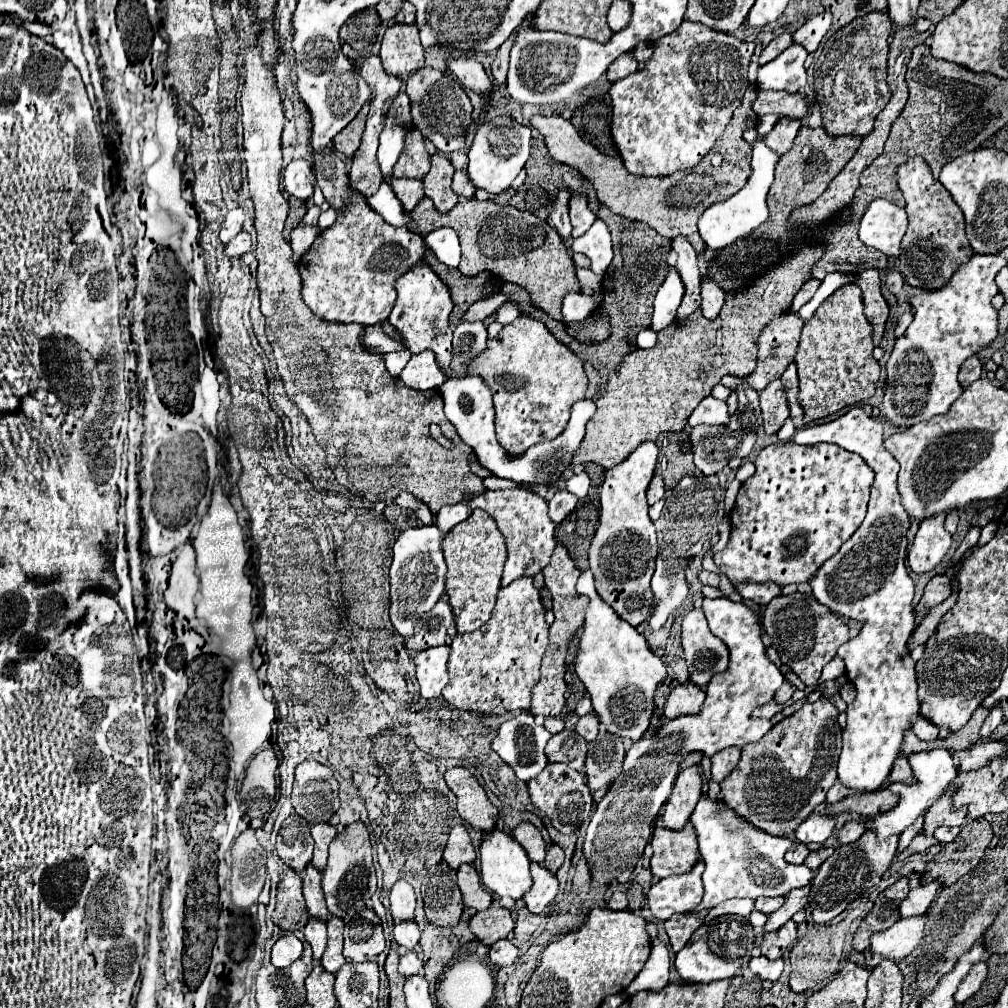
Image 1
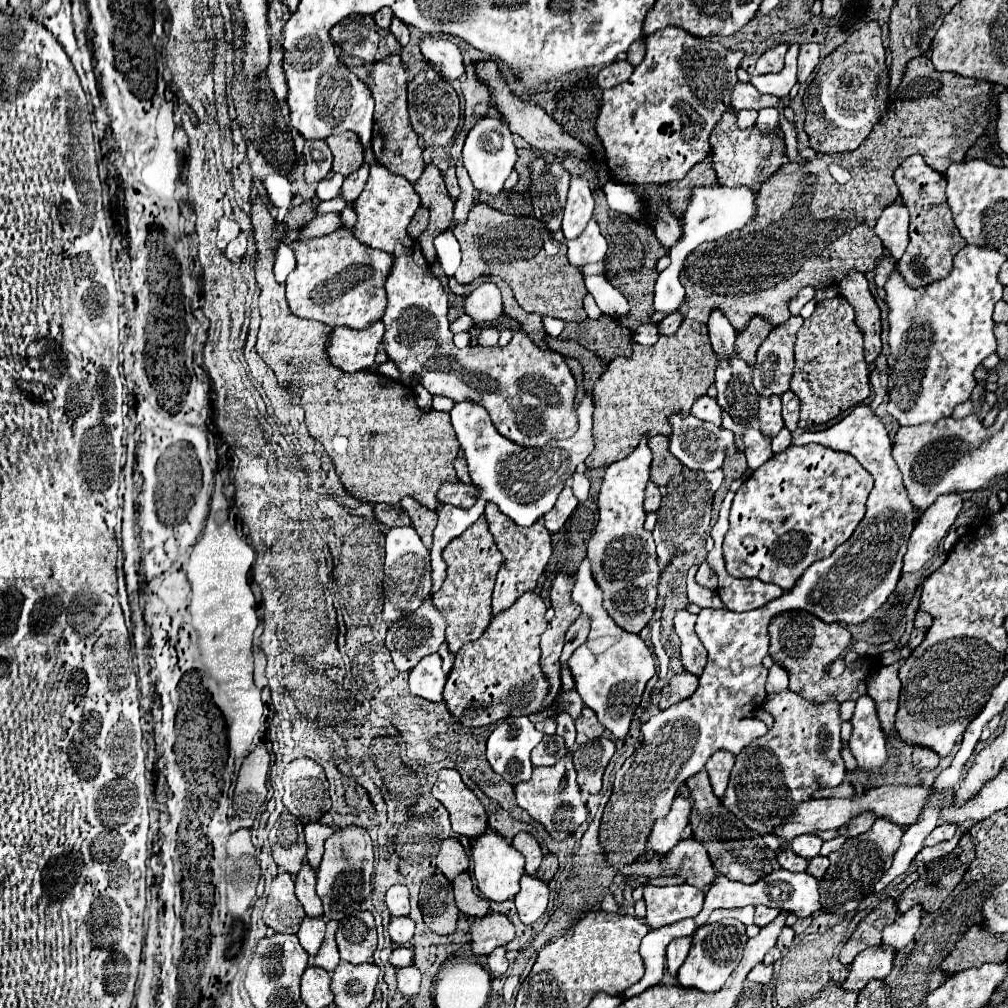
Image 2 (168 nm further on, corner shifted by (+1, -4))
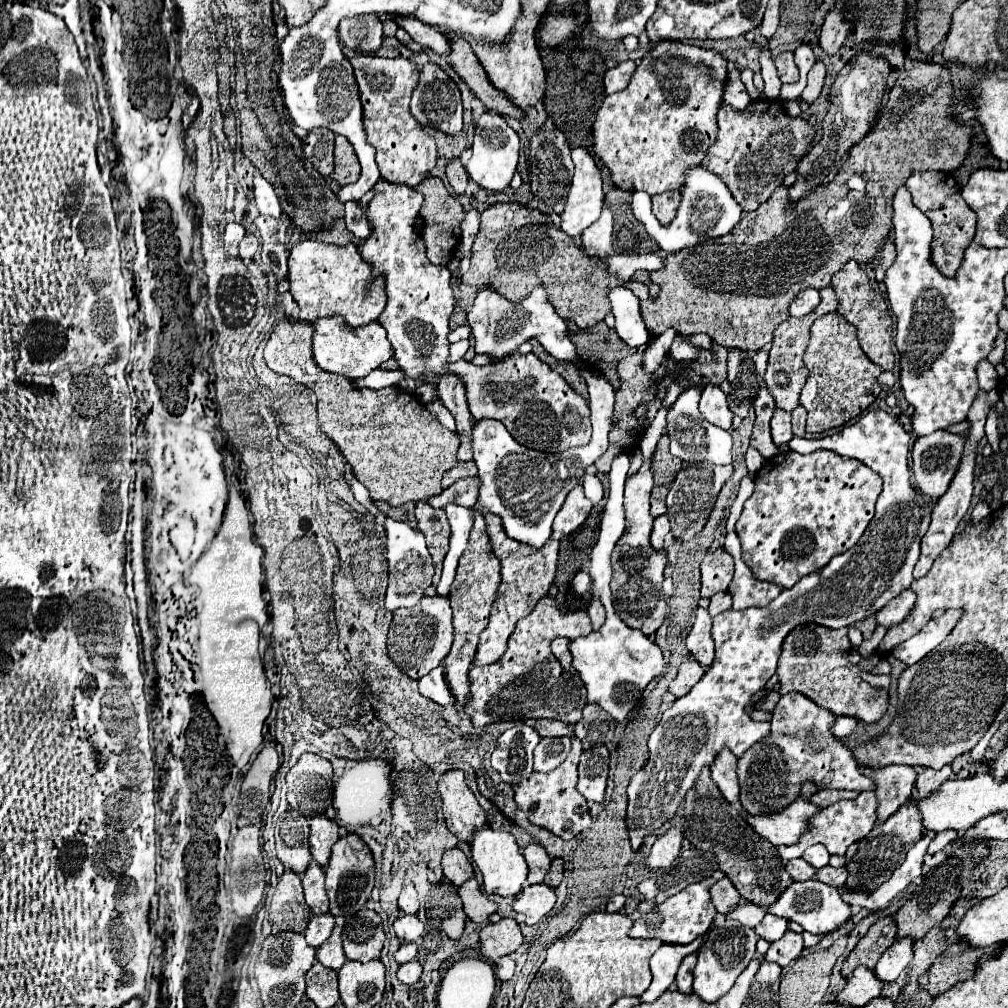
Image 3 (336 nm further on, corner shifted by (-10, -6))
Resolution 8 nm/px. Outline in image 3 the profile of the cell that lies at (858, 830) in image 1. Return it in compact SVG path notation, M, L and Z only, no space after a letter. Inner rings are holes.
M862 763L858 765L858 771L876 783L876 797L878 797L876 825L882 825L912 795L916 771L914 767L908 765L888 765L872 769Z

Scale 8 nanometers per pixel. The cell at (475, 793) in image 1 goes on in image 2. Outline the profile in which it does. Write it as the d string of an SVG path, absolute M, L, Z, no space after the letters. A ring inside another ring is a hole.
M441 769L433 785L433 797L449 811L451 827L457 835L473 839L487 827L487 815L479 799L465 787L455 769Z

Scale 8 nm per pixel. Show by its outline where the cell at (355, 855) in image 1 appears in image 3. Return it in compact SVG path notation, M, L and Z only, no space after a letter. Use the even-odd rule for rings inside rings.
M354 833L340 837L332 847L332 855L324 871L326 871L326 893L330 899L330 913L342 915L342 917L350 917L358 913L366 905L376 879L374 855L370 847L364 843L364 839Z

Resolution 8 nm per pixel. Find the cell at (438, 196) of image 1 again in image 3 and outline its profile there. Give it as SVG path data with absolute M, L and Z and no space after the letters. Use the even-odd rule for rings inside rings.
M426 177L416 189L424 195L424 205L422 205L420 217L424 219L422 237L426 241L428 259L434 265L446 265L452 259L452 255L454 255L452 249L460 243L460 223L464 219L464 209L456 201L456 197L448 193L448 189L444 187L444 183L442 183L440 177Z

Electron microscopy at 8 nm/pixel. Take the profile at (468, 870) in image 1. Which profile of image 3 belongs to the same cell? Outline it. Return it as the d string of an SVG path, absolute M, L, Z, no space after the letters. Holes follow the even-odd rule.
M474 877L468 879L466 883L462 883L462 887L458 891L460 891L460 899L464 903L464 913L474 923L484 923L492 913L496 913L498 905L484 895L484 891L480 889L480 885Z

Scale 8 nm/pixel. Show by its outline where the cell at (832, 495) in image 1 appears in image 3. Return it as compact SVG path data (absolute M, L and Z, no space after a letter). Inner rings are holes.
M826 449L810 455L778 453L764 463L754 481L754 493L736 523L742 559L756 579L778 583L784 589L854 547L874 517L874 503L882 491L878 473Z

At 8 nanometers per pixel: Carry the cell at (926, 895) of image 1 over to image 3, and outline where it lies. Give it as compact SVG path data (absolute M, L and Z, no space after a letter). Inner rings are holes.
M902 937L894 941L894 945L882 953L880 961L874 967L878 969L878 977L886 983L894 981L902 973L902 969L912 961L912 947L914 941L910 937Z

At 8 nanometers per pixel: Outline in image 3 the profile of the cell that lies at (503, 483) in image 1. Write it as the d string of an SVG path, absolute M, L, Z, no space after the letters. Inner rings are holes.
M478 477L458 479L448 489L444 489L438 497L432 497L430 505L440 507L440 509L444 509L448 503L460 503L464 507L472 507L476 503L476 499L478 499L478 487L480 487Z

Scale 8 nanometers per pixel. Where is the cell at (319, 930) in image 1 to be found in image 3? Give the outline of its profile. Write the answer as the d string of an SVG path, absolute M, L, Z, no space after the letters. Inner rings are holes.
M324 913L324 915L314 915L304 931L306 935L306 941L318 949L330 935L332 935L332 929L334 929L334 917L330 913Z

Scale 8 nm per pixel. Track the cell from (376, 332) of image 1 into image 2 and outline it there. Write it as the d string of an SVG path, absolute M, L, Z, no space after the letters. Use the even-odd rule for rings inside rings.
M381 321L365 329L351 327L333 327L325 353L333 367L355 373L367 369L375 363L377 345L381 343L385 327Z

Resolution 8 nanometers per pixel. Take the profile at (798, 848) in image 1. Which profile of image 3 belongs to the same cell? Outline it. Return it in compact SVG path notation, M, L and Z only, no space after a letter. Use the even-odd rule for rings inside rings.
M804 859L788 861L788 863L786 863L786 871L790 873L790 877L792 877L794 881L808 881L808 879L812 879L814 873L816 873L816 869L814 869L810 863L806 863Z

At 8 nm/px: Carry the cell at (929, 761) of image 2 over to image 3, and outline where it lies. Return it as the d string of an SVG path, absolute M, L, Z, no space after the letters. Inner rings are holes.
M944 765L944 769L920 767L920 773L918 773L918 777L916 777L918 795L922 795L922 797L930 795L942 781L950 779L950 773L952 773L952 767L950 767L950 765Z

